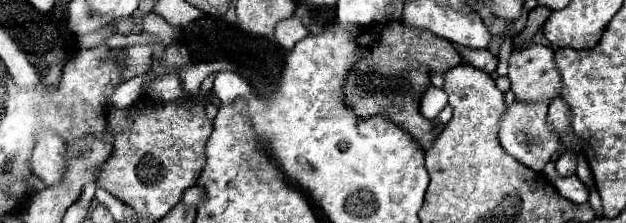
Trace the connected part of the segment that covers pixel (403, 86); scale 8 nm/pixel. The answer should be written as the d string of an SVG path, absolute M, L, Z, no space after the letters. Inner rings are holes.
M391 21L383 27L381 39L365 47L363 59L349 71L345 101L359 117L387 115L393 123L407 129L423 149L431 149L437 139L437 125L419 115L419 99L423 89L429 85L429 71L447 73L457 65L461 65L461 57L451 41L431 35L425 29L411 29L409 25Z

